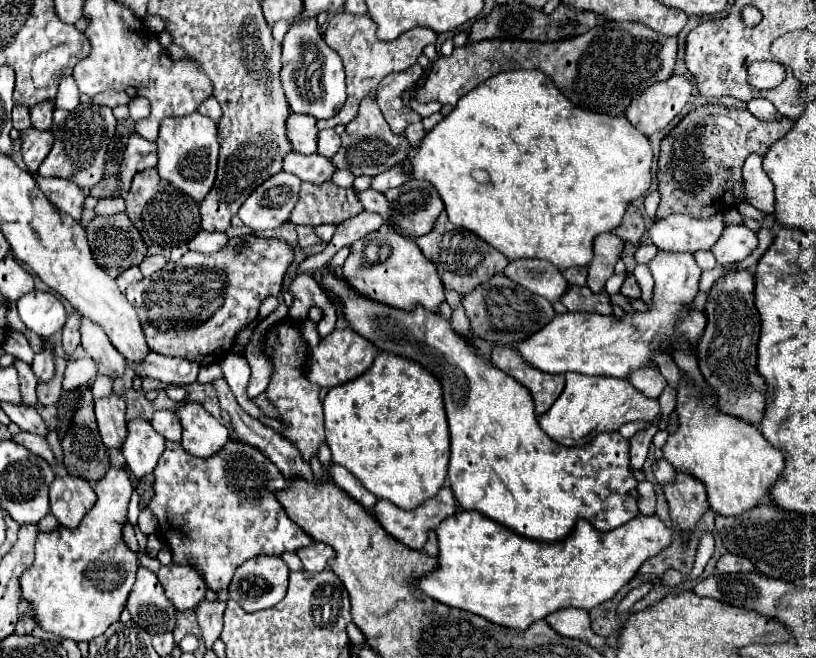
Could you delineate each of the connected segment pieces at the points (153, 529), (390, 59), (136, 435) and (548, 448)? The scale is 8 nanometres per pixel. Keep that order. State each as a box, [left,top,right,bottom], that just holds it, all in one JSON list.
[[138,508,158,536],[318,12,436,128],[122,418,164,479],[320,264,638,542]]

